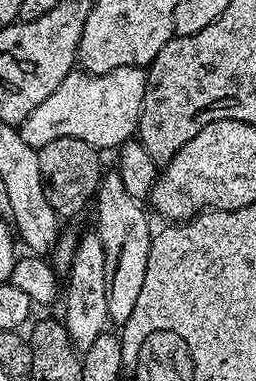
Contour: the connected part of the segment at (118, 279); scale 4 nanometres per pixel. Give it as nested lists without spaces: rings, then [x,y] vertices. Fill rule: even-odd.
[[[117,171],[102,174],[97,190],[97,205],[98,201],[95,221],[99,224],[97,232],[105,251],[107,315],[114,324],[116,321],[116,326],[121,327],[129,315],[133,315],[133,306],[145,283],[145,263],[149,263],[153,228],[147,222],[148,210],[137,199],[133,199],[129,191],[125,191],[125,183],[121,183],[121,175]]]

